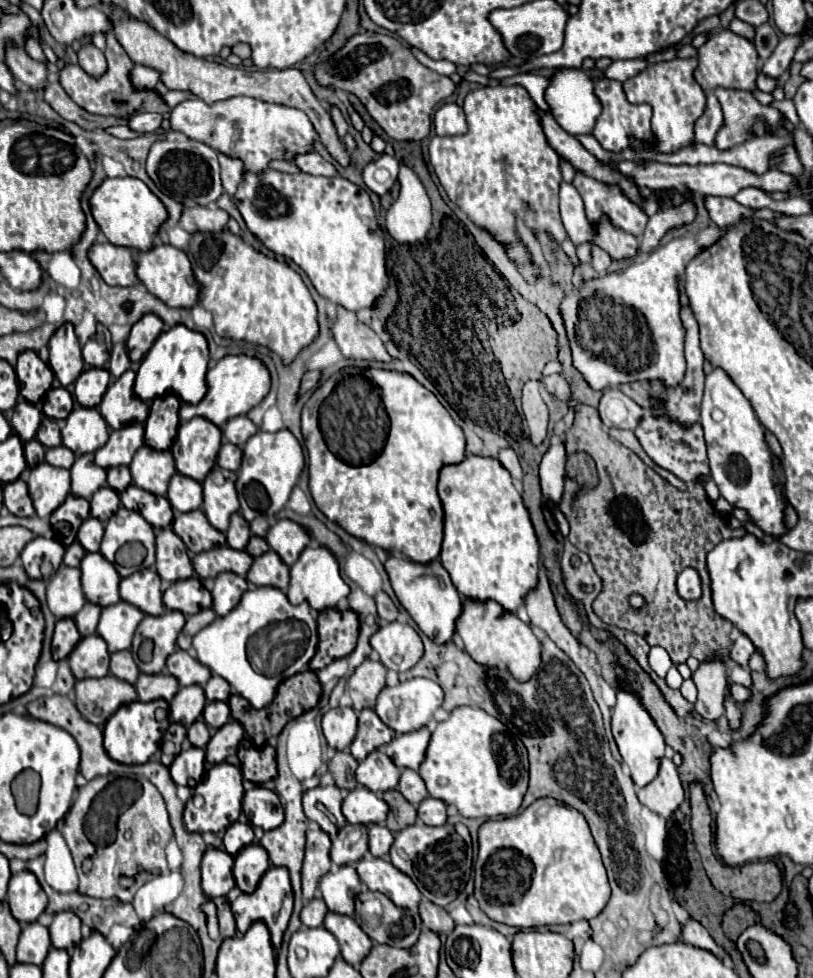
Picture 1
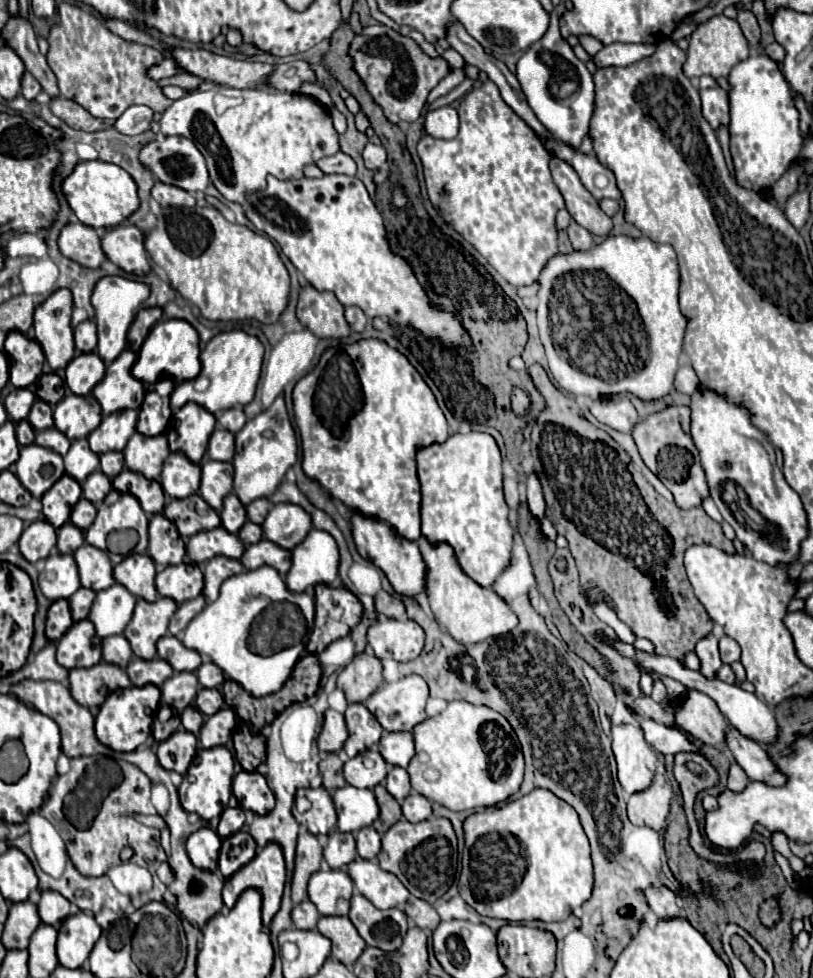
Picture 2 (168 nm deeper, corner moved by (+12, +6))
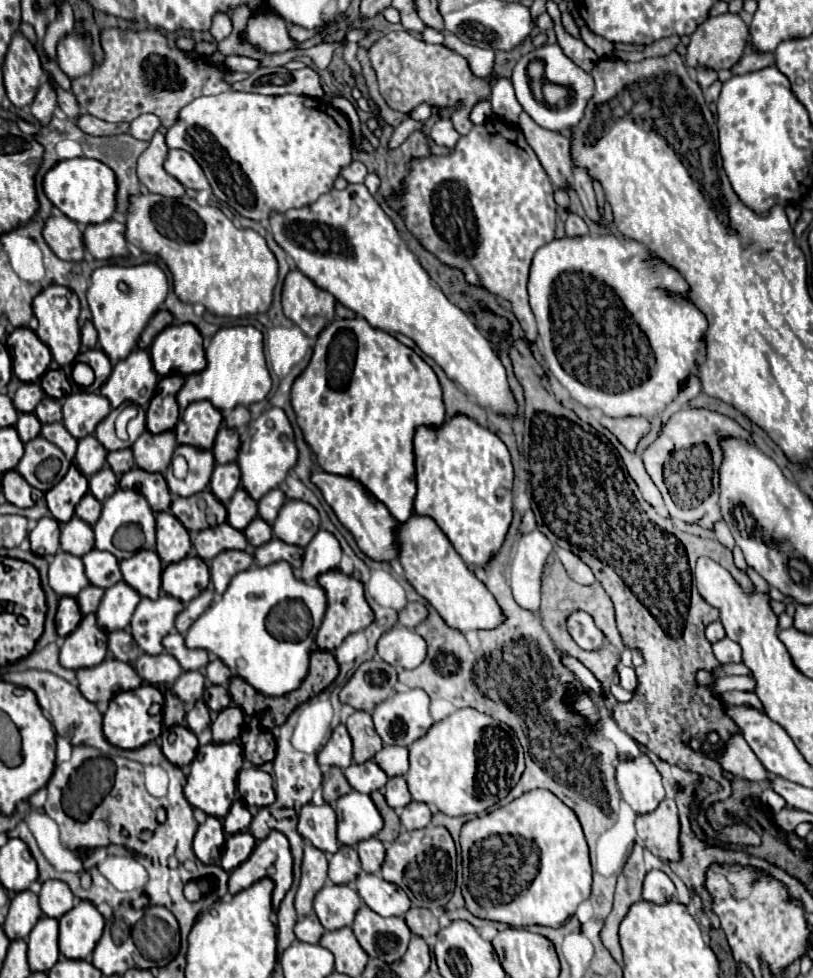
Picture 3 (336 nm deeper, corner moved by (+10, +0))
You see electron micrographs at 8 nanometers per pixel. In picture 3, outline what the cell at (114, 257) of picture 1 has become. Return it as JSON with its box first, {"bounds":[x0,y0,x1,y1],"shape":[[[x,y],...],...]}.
{"bounds":[41,216,85,260],"shape":[[[49,216],[45,220],[45,226],[41,230],[45,242],[49,248],[61,258],[61,260],[83,260],[85,246],[81,236],[81,226],[73,222],[67,216]]]}

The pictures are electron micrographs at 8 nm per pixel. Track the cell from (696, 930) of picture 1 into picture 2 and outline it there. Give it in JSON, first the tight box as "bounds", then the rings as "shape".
{"bounds":[645,888,683,920],"shape":[[[647,888],[645,896],[647,896],[651,910],[657,914],[659,920],[671,920],[671,918],[683,916],[677,902],[675,902],[675,894],[669,888],[665,888],[661,892],[657,892],[655,888]]]}

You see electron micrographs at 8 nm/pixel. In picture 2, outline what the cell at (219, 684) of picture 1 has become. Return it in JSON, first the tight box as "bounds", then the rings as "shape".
{"bounds":[195,662,225,688],"shape":[[[213,662],[201,664],[195,674],[197,674],[197,680],[203,688],[219,688],[225,682],[225,674]]]}

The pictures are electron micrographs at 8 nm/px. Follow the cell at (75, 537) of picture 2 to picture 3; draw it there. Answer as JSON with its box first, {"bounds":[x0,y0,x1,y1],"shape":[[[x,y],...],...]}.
{"bounds":[61,516,93,556],"shape":[[[79,516],[61,524],[61,548],[73,556],[83,556],[93,548],[93,528]]]}

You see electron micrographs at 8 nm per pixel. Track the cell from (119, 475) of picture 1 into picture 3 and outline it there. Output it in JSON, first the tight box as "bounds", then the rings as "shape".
{"bounds":[107,448,135,476],"shape":[[[131,448],[109,452],[109,454],[107,454],[107,464],[113,468],[113,472],[115,472],[117,476],[121,476],[121,474],[127,472],[127,470],[131,470],[131,468],[135,466],[135,458],[133,458]]]}

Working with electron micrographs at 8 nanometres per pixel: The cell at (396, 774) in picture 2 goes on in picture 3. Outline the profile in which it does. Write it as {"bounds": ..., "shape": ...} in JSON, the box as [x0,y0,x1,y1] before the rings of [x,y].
{"bounds":[383,776,411,810],"shape":[[[403,776],[389,778],[389,782],[383,788],[383,794],[385,794],[387,804],[393,810],[401,810],[403,806],[407,806],[411,802],[411,794],[409,794],[409,788],[407,788],[407,782]]]}

